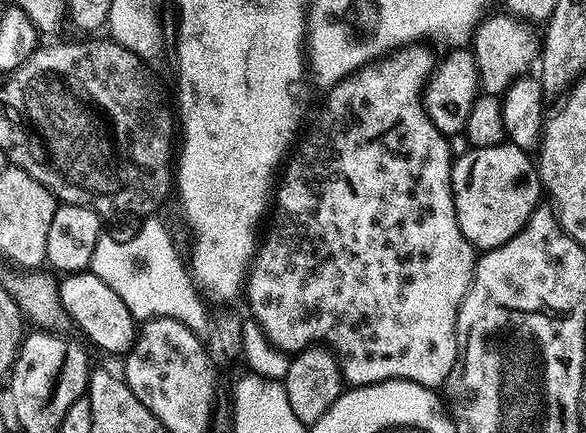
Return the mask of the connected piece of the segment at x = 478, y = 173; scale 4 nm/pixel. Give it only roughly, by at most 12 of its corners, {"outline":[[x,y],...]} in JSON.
{"outline":[[504,141],[451,165],[461,233],[505,245],[540,206],[536,160]]}

